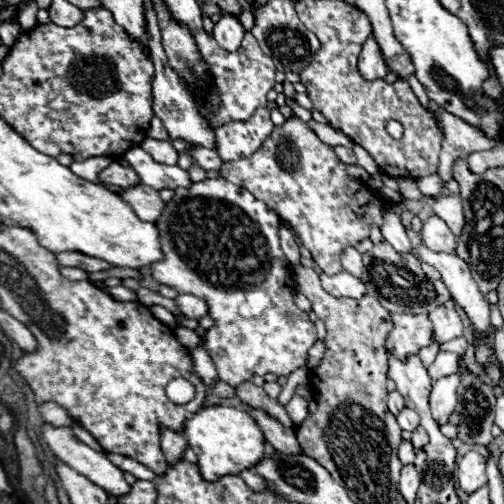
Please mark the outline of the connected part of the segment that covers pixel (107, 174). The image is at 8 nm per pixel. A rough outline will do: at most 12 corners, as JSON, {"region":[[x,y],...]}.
{"region":[[112,162],[98,174],[102,184],[134,186],[140,182],[130,166]]}

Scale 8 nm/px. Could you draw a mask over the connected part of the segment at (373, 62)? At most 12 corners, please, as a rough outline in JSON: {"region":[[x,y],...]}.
{"region":[[372,36],[364,42],[358,70],[366,80],[388,74]]}

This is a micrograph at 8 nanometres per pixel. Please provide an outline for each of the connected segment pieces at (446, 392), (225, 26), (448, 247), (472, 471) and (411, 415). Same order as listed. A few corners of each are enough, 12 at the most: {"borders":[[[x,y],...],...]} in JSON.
{"borders":[[[458,374],[432,382],[430,410],[438,424],[454,412]],[[224,12],[214,24],[216,42],[236,52],[244,28],[236,16]],[[430,216],[422,226],[422,242],[434,252],[452,254],[456,236],[446,222]],[[478,450],[462,456],[456,480],[466,494],[486,486],[484,456]],[[410,408],[396,416],[400,428],[406,432],[420,424],[420,416]]]}

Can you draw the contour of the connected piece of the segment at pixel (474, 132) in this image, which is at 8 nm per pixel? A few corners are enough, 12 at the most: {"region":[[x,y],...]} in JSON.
{"region":[[442,110],[444,142],[438,174],[452,178],[452,162],[490,150],[488,138],[478,126]]}

